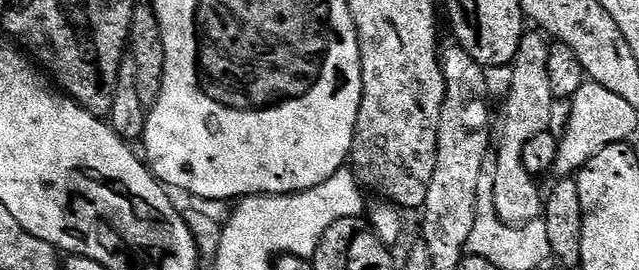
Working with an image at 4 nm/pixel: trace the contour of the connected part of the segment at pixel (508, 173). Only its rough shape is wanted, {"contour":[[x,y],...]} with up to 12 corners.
{"contour":[[521,37],[508,112],[494,147],[494,209],[504,223],[541,218],[545,196],[524,164],[549,130],[550,43]]}

